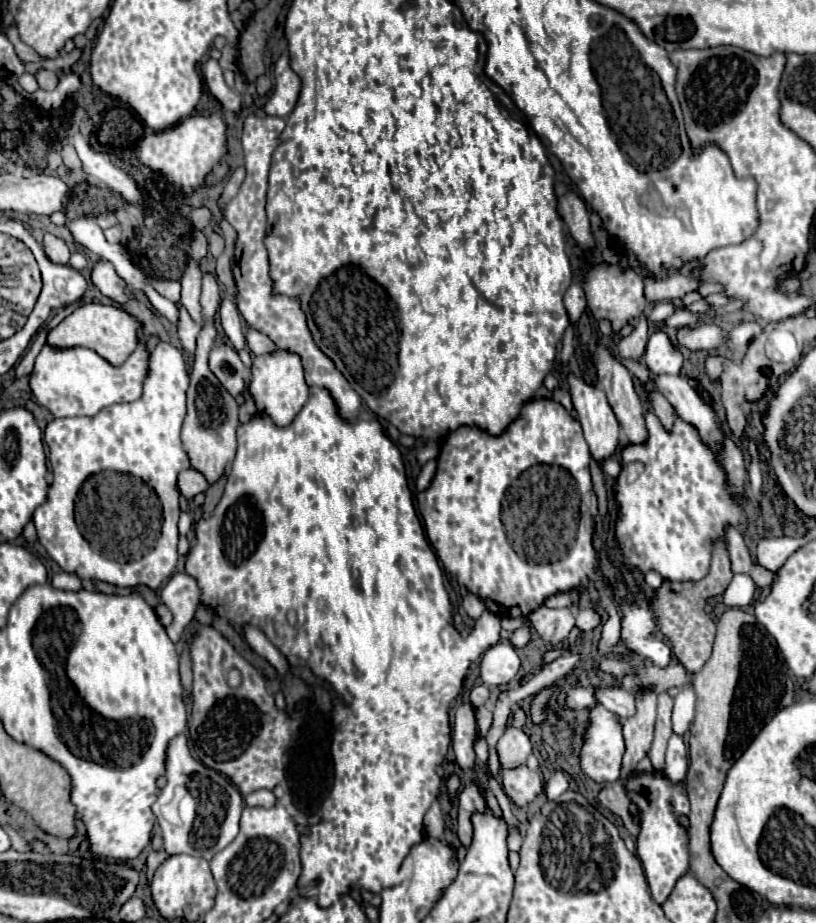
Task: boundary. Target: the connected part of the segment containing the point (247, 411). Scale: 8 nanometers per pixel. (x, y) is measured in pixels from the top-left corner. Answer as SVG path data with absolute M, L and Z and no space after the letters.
M248 395L246 403L240 407L240 423L250 421L250 417L254 417L254 415L256 415L256 403L254 403L252 395Z

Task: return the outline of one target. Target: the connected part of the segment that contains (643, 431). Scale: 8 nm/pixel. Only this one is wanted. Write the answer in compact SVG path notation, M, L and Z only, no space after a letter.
M600 345L596 347L596 359L598 359L598 385L606 393L608 403L614 409L614 415L616 415L624 435L628 437L628 441L632 445L644 445L648 441L648 429L646 429L646 421L644 421L646 409L644 409L644 401L636 393L636 385L634 385L632 375L626 371L626 367L620 361L616 361L612 357L612 351L606 347L600 347Z

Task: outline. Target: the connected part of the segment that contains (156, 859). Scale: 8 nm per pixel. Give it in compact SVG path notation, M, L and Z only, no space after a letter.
M150 851L150 855L148 855L148 881L152 879L156 867L158 867L166 857L168 857L168 855L166 855L164 851Z

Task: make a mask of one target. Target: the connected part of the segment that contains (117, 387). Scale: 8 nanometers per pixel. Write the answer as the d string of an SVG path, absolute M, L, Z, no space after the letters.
M138 335L136 351L118 367L102 359L92 349L74 347L68 351L58 351L44 345L30 375L30 389L36 395L38 403L44 405L54 417L94 415L108 405L136 401L142 397L142 385L148 377L148 359L150 353L146 349L144 335Z

